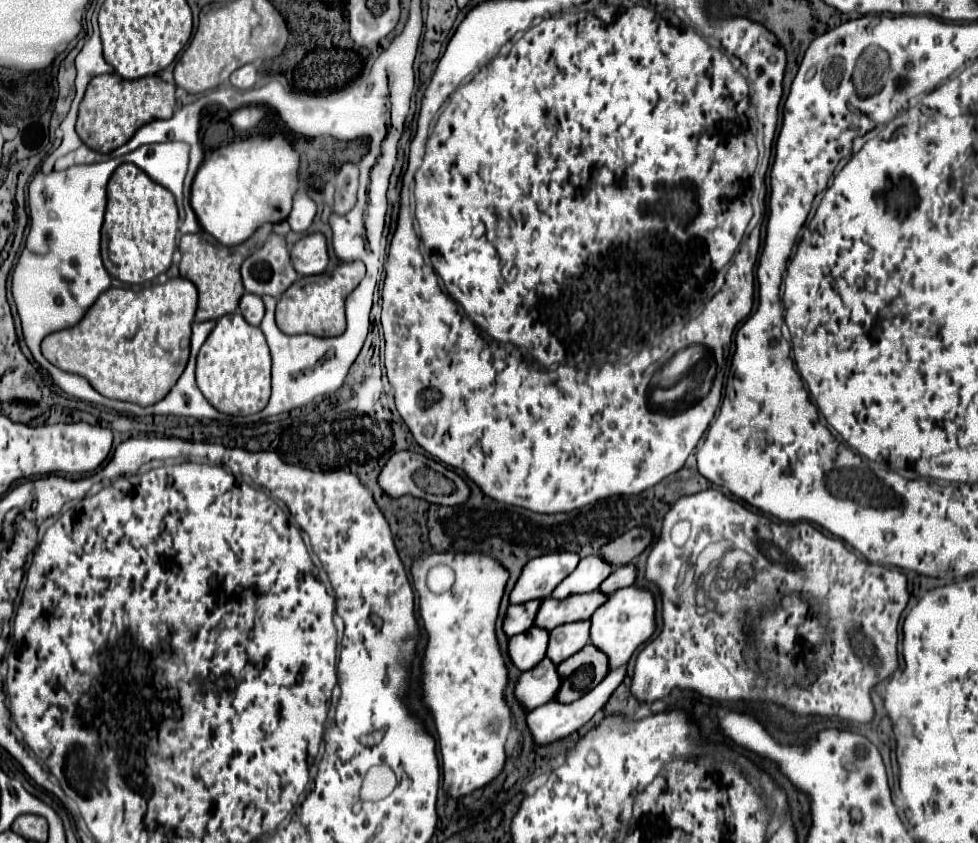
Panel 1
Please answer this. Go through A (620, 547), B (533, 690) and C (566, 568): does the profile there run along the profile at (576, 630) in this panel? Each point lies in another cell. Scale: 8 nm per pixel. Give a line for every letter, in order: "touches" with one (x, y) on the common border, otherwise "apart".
A: apart
B: touches (550, 660)
C: apart

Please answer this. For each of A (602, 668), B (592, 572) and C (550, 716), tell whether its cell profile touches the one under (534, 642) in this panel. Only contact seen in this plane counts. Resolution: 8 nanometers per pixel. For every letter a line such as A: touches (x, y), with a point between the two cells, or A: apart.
A: apart
B: apart
C: apart

